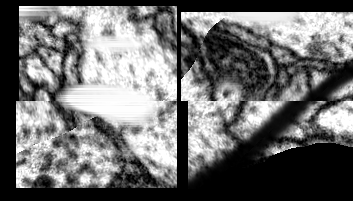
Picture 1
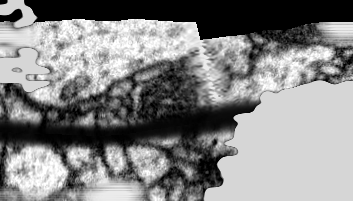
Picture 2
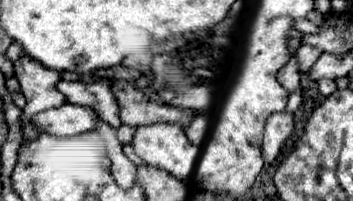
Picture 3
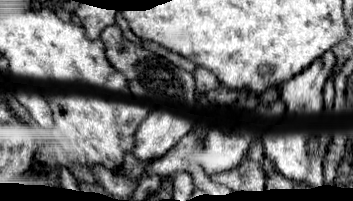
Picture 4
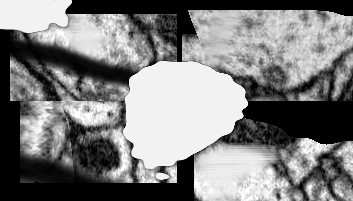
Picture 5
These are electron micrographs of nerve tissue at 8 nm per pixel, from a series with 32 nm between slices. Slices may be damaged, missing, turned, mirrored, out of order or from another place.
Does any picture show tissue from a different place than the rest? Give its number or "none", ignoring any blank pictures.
none

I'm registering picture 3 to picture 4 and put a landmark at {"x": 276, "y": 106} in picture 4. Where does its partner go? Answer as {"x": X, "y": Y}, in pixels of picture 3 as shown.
{"x": 66, "y": 85}

